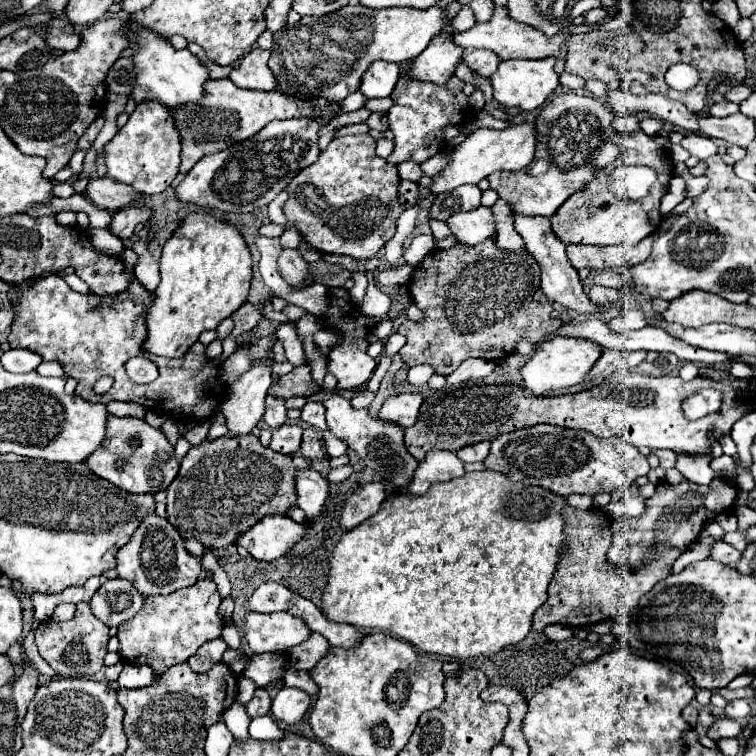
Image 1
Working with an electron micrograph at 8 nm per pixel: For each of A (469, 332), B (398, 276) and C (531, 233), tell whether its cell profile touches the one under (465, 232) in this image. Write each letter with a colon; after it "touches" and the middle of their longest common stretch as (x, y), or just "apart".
A: touches (476, 244)
B: apart
C: apart

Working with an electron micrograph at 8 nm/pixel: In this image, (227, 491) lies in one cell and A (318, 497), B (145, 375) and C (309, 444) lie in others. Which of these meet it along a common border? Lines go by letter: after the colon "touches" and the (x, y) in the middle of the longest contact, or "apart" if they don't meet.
A: touches (295, 483)
B: apart
C: touches (305, 457)

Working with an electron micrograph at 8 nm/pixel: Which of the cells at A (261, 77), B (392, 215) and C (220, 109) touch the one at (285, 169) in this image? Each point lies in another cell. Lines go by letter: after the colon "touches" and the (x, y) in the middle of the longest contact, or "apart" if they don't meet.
A: apart
B: touches (302, 169)
C: touches (283, 119)

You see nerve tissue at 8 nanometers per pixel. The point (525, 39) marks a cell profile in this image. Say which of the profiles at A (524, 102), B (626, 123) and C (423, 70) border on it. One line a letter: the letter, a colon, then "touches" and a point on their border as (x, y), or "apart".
A: touches (536, 59)
B: apart
C: touches (457, 44)

